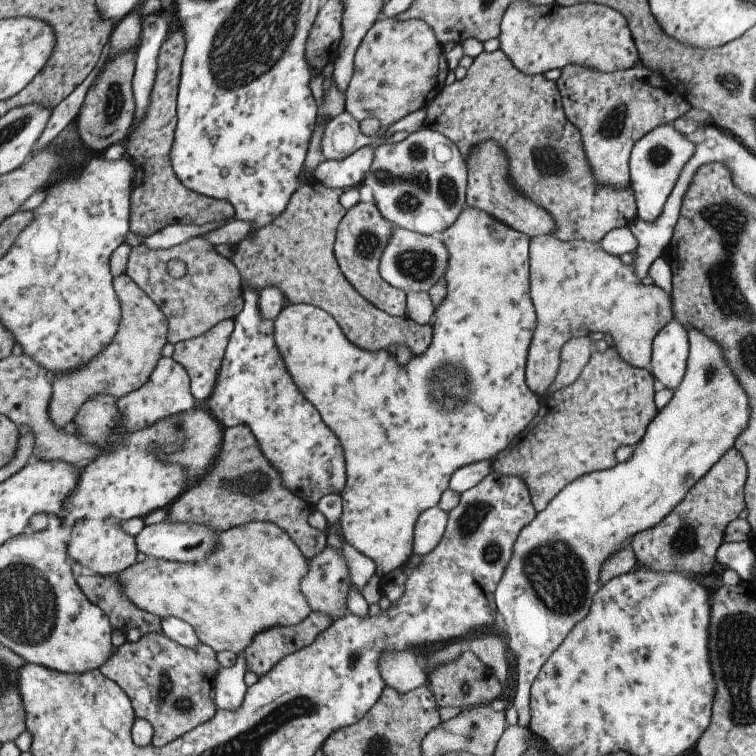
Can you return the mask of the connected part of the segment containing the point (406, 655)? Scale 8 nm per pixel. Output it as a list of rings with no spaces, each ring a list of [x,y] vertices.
[[[416,651],[385,652],[381,656],[379,667],[385,684],[399,693],[417,689],[428,684],[424,669],[418,664]]]

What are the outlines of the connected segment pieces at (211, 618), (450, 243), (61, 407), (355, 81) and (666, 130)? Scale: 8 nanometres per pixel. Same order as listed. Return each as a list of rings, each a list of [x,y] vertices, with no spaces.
[[[254,521],[218,533],[215,549],[205,561],[185,563],[147,557],[116,575],[116,578],[138,608],[161,619],[178,617],[185,620],[196,631],[202,644],[216,652],[230,651],[238,655],[262,631],[300,624],[313,611],[301,589],[301,580],[308,569],[308,560],[287,532],[274,523]]]
[[[466,207],[458,215],[456,222],[450,228],[441,232],[439,238],[444,242],[449,254],[444,275],[447,280],[446,296],[435,308],[431,322],[433,335],[428,348],[422,354],[412,356],[404,366],[396,361],[393,351],[386,349],[367,351],[352,344],[344,336],[339,324],[332,318],[332,315],[314,305],[309,305],[308,303],[286,304],[280,314],[273,320],[274,342],[282,355],[286,370],[290,373],[302,396],[318,410],[322,420],[334,432],[344,449],[347,481],[344,490],[340,494],[343,511],[339,522],[345,542],[374,560],[377,566],[376,573],[379,577],[386,576],[394,569],[404,567],[404,564],[411,558],[413,555],[413,530],[414,523],[417,522],[417,516],[430,507],[437,506],[440,497],[449,488],[449,480],[453,472],[472,463],[480,461],[492,462],[493,458],[501,450],[508,448],[510,442],[525,430],[542,408],[541,396],[532,392],[525,381],[526,359],[532,340],[532,333],[536,326],[536,314],[534,314],[534,306],[530,302],[530,288],[528,288],[530,284],[530,272],[528,272],[530,237],[523,232],[506,226],[502,221],[495,219],[492,215],[480,209]]]
[[[128,275],[113,278],[113,287],[121,302],[121,321],[112,342],[88,365],[70,373],[54,374],[53,393],[48,407],[52,422],[61,429],[70,429],[74,415],[81,404],[92,395],[126,396],[146,384],[167,343],[168,319],[162,309]]]
[[[420,19],[376,21],[358,45],[354,72],[345,96],[345,111],[358,122],[378,118],[381,126],[394,124],[407,114],[425,108],[443,87],[445,52],[434,31]]]
[[[671,124],[651,129],[634,143],[629,158],[630,184],[633,188],[637,217],[652,222],[662,214],[668,196],[672,192],[682,168],[690,160],[696,144],[689,142]]]

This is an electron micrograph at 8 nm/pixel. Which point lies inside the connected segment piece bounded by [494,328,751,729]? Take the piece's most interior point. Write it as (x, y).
(548, 586)

